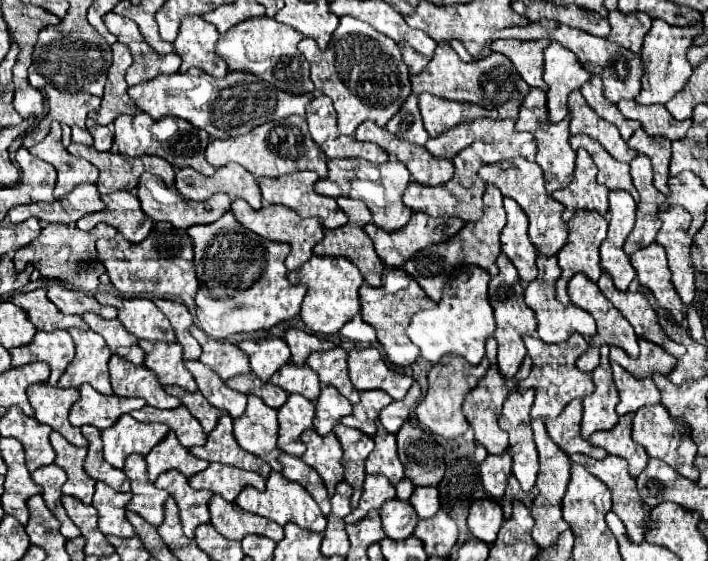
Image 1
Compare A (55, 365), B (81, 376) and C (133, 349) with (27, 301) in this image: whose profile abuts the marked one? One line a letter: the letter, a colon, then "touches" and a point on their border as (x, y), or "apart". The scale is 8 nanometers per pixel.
A: touches (52, 331)
B: touches (78, 328)
C: touches (85, 322)

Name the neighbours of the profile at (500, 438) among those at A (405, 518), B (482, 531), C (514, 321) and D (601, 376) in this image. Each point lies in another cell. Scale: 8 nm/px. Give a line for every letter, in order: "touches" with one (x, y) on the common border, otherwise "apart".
A: apart
B: apart
C: touches (496, 361)
D: apart

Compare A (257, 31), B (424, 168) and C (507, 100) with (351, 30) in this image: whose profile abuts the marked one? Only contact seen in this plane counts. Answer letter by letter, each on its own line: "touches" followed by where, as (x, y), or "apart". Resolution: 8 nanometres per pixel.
A: touches (308, 62)
B: touches (366, 121)
C: touches (410, 84)

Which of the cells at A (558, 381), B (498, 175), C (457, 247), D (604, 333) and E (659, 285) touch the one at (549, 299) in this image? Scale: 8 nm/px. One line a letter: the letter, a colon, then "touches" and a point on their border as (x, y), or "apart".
A: touches (563, 341)
B: touches (546, 255)
C: apart
D: touches (590, 314)
E: apart

